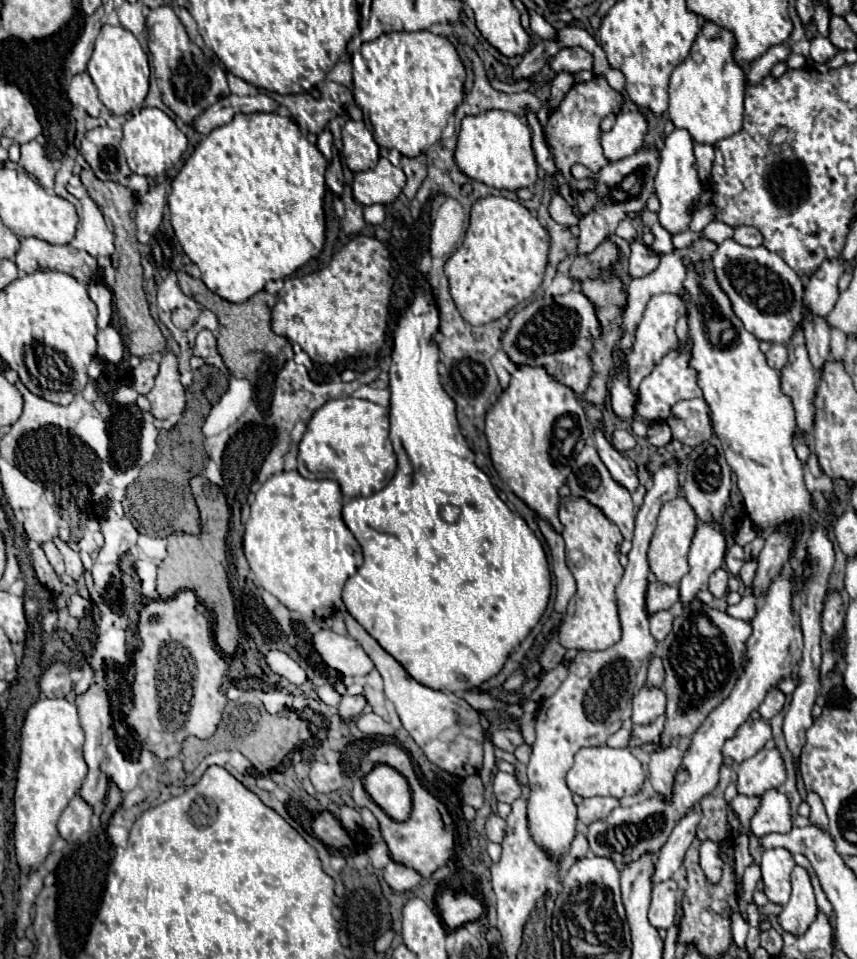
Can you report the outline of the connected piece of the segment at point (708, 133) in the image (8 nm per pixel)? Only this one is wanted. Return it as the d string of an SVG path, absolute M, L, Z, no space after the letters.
M705 20L689 56L671 72L669 118L677 128L687 128L695 142L715 144L739 132L743 124L745 72L735 60L735 36L731 30Z

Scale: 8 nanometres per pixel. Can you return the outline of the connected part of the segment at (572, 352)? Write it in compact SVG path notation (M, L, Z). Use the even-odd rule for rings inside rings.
M563 294L553 296L551 300L535 298L511 318L511 324L503 334L503 348L515 364L545 366L551 376L581 396L593 376L589 352L599 334L601 326L595 308L583 294Z

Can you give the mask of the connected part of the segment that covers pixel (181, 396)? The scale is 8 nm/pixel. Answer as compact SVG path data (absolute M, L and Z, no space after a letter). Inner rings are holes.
M165 352L159 362L159 374L155 378L155 386L147 394L151 402L151 414L159 420L181 416L185 410L185 388L179 382L177 358L173 352Z

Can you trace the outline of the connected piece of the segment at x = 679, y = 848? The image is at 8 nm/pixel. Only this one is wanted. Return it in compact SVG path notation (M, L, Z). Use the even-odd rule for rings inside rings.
M693 806L679 820L679 824L673 828L671 836L667 838L667 844L657 854L653 882L669 880L673 876L673 872L681 866L681 860L695 838L695 830L699 826L699 820L701 820L701 810L699 810L699 806Z

